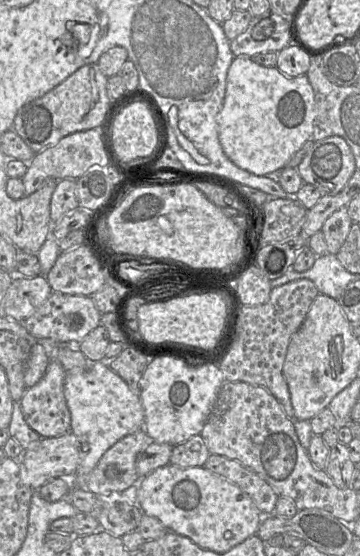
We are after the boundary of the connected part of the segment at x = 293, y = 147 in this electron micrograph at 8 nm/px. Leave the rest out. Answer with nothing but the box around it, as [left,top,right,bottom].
[216,57,314,176]

